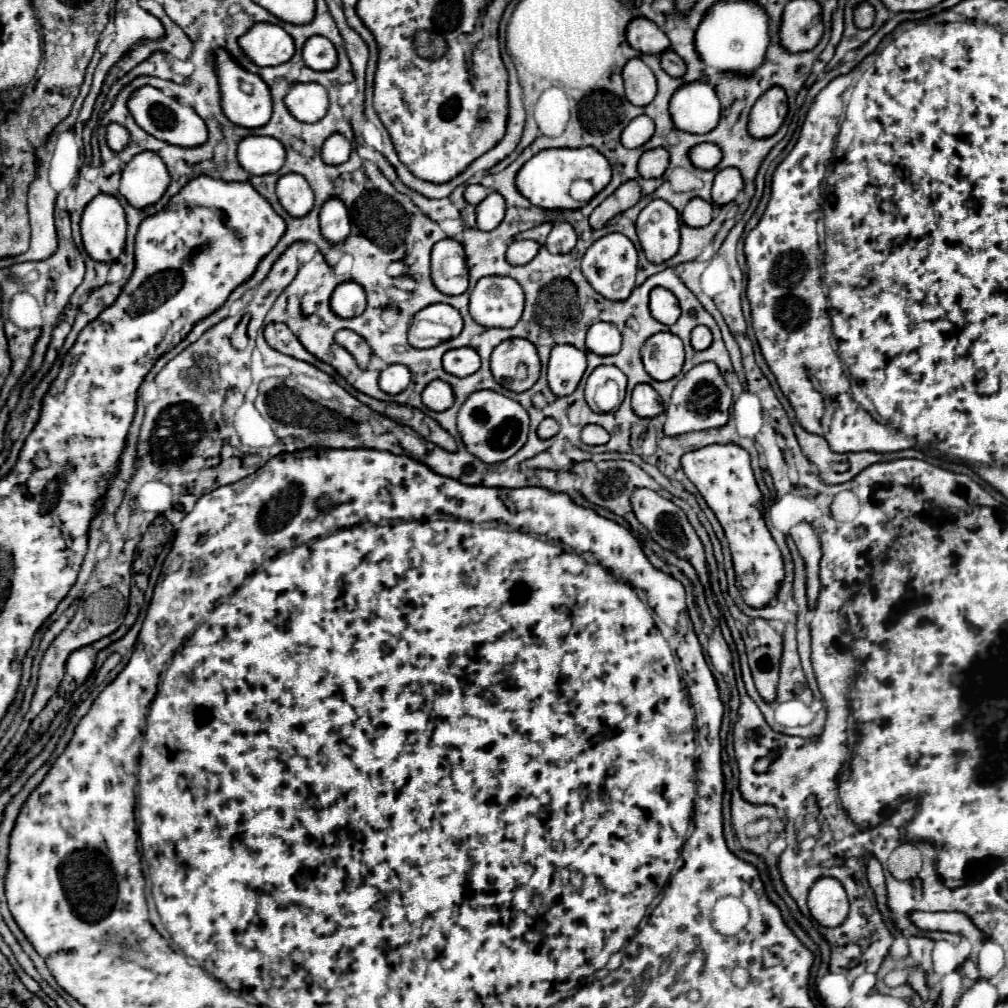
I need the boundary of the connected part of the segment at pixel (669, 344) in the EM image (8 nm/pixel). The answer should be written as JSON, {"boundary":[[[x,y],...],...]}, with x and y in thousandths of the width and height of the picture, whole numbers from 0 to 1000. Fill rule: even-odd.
{"boundary":[[[667,329],[649,331],[637,343],[637,357],[649,377],[665,377],[675,371],[679,361],[677,337]]]}

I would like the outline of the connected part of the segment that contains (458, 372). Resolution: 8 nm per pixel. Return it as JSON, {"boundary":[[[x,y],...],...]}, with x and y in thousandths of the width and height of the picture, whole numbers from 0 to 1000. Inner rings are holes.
{"boundary":[[[452,345],[452,347],[444,347],[440,351],[438,363],[444,371],[454,373],[454,375],[462,375],[462,373],[470,371],[476,365],[476,355],[470,347]]]}

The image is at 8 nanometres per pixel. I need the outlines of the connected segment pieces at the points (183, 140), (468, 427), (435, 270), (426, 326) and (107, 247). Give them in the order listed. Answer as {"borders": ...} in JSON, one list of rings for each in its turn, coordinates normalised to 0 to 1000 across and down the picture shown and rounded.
{"borders":[[[[141,85],[137,87],[129,97],[127,97],[127,109],[133,115],[135,123],[145,129],[149,135],[163,139],[167,143],[175,143],[181,147],[190,147],[190,145],[198,145],[206,139],[206,127],[202,123],[202,119],[188,107],[179,103],[175,97],[165,95],[163,91],[159,91],[157,87],[151,85]]],[[[474,387],[464,393],[454,409],[454,429],[466,450],[478,458],[490,460],[510,452],[522,438],[524,409],[512,399],[488,387]]],[[[437,238],[427,252],[429,280],[438,292],[458,292],[464,288],[464,264],[460,246],[452,238]]],[[[429,302],[417,308],[407,321],[405,341],[411,345],[429,345],[458,329],[458,313],[444,302]]],[[[109,192],[93,194],[79,218],[83,248],[91,258],[111,260],[125,240],[125,214],[119,200]]]]}

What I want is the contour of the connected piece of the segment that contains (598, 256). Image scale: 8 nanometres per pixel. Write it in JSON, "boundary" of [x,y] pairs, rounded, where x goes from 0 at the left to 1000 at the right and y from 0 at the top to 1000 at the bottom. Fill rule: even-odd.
{"boundary":[[[601,232],[593,236],[577,256],[577,272],[585,280],[585,284],[603,298],[621,298],[631,284],[631,246],[619,232]]]}

